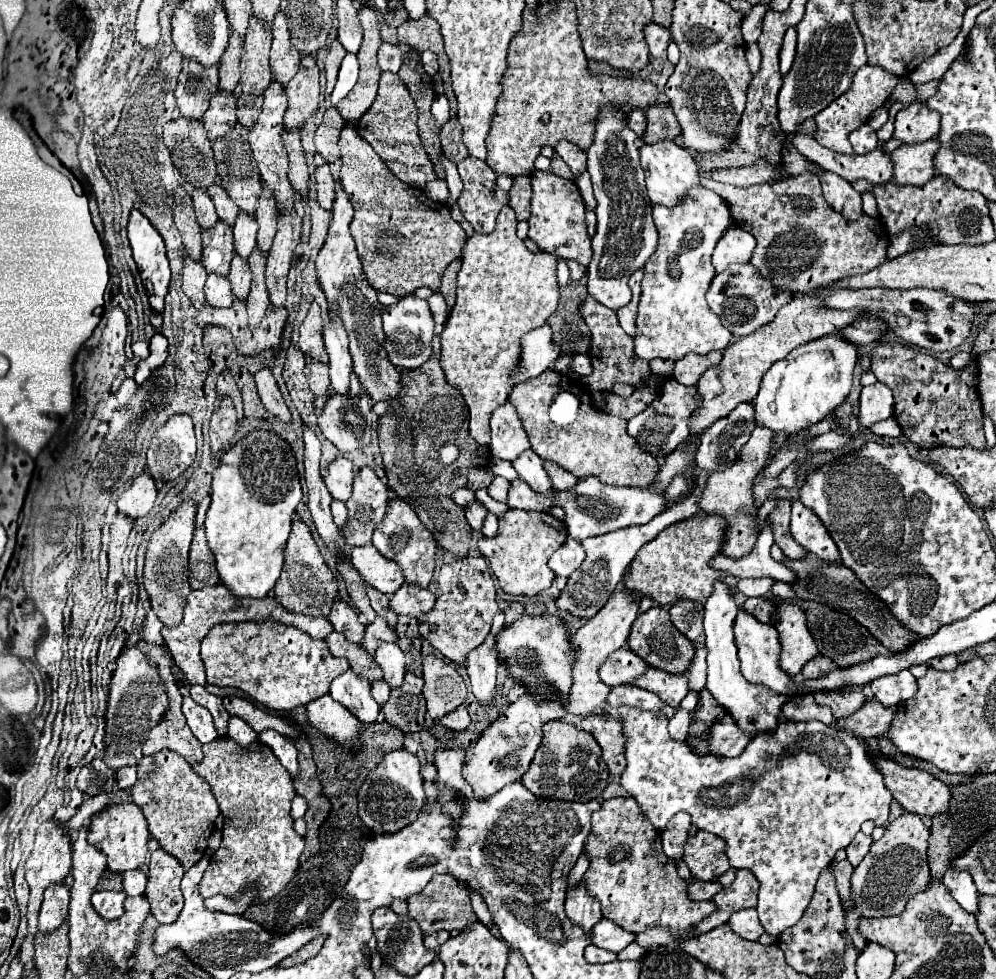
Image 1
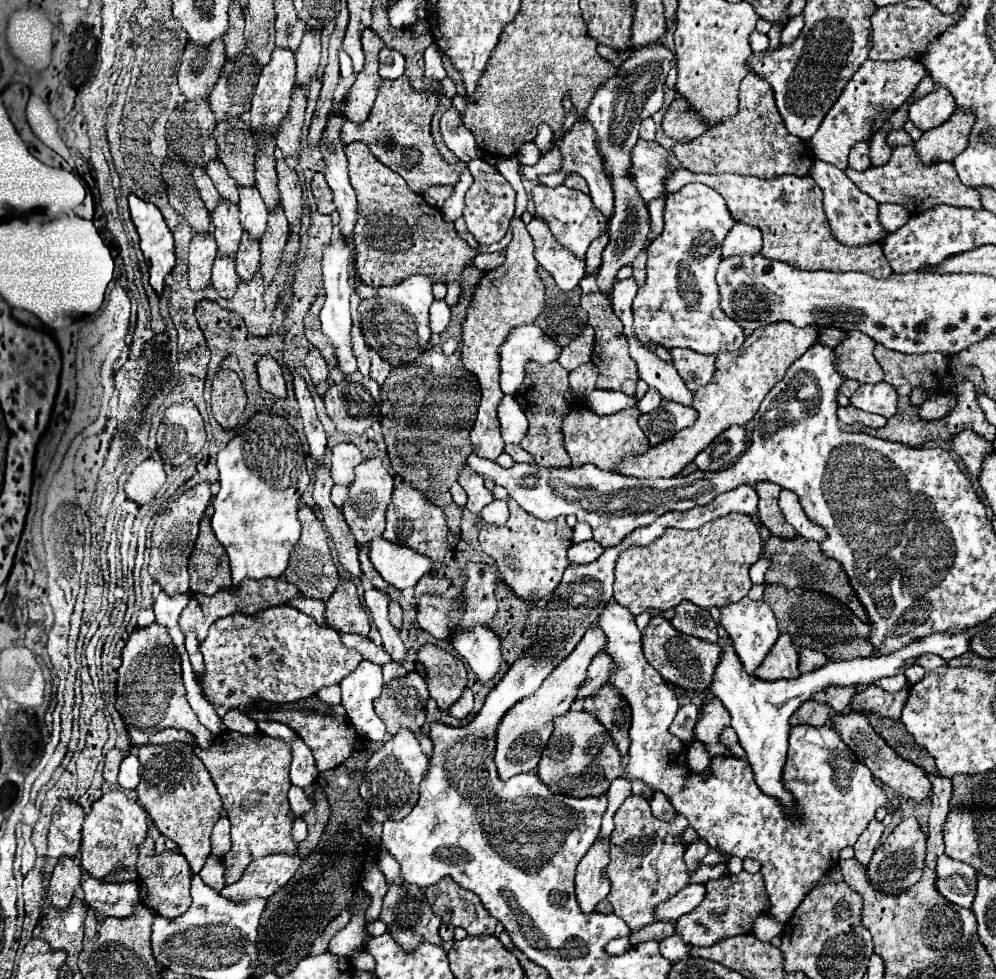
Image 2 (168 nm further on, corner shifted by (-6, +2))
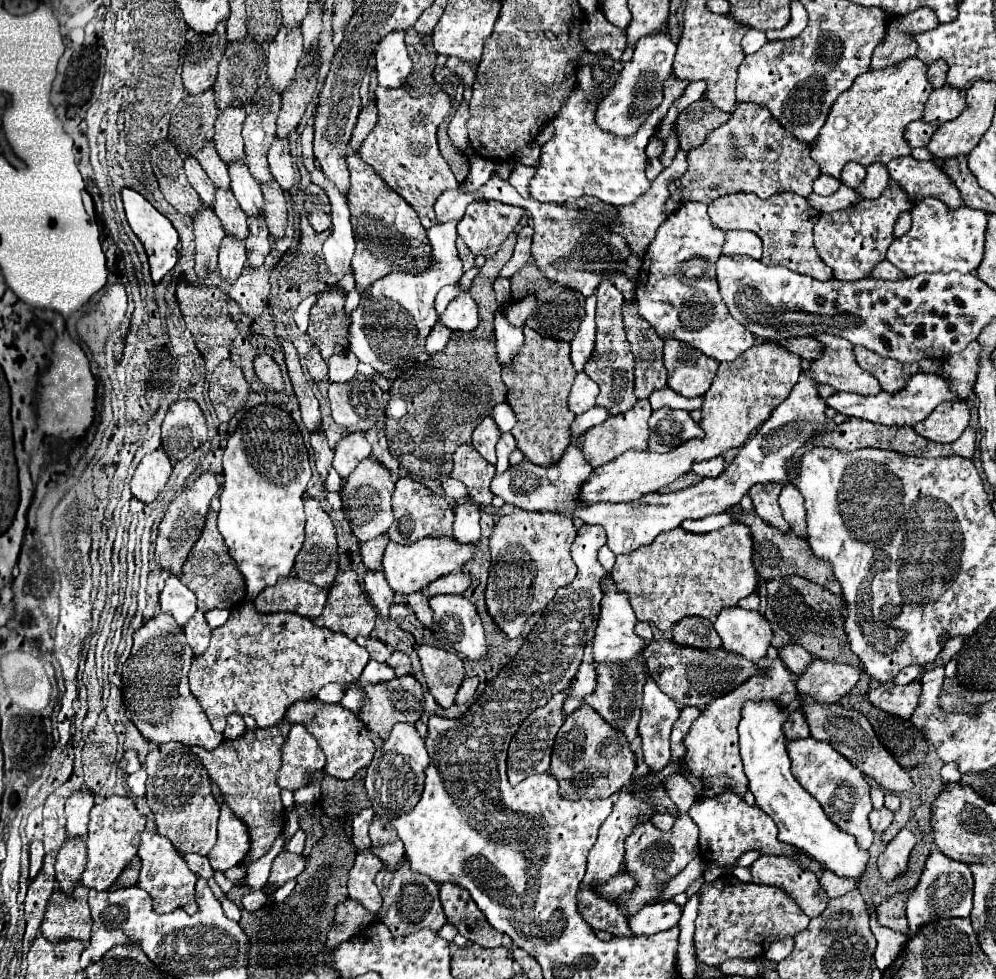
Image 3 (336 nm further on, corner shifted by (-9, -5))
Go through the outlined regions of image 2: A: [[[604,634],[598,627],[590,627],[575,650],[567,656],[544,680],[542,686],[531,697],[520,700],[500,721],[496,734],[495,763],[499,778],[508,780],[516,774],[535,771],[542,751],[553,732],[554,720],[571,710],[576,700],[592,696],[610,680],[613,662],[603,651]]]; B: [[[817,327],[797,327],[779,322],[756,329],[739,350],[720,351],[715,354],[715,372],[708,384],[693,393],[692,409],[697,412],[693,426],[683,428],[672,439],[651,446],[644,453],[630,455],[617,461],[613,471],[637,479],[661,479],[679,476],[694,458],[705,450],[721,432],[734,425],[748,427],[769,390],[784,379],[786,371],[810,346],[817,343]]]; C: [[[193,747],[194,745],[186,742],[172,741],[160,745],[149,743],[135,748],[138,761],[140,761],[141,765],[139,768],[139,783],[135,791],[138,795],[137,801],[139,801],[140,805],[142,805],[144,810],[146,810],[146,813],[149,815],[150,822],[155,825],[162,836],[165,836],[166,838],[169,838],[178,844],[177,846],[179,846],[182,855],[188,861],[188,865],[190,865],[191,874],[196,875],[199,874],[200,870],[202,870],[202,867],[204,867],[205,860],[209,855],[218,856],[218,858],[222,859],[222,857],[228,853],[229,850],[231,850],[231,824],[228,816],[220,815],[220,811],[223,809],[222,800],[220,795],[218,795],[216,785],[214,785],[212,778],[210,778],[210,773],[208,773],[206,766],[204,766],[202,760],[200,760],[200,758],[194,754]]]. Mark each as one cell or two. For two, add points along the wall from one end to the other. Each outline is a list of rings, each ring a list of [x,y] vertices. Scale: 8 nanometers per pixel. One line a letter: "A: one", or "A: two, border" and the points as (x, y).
A: two, border (602, 651), (597, 653), (587, 665), (586, 674), (575, 695), (576, 699)
B: one
C: two, border (220, 815), (211, 829), (211, 854)

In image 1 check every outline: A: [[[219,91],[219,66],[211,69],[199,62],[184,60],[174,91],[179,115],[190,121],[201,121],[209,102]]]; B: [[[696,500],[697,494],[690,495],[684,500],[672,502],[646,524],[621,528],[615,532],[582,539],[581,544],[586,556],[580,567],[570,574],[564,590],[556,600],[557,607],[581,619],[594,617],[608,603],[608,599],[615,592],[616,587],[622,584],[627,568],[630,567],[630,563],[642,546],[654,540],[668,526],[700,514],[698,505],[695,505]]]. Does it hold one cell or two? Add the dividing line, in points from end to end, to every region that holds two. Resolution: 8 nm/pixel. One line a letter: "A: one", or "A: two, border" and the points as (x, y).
A: one
B: one

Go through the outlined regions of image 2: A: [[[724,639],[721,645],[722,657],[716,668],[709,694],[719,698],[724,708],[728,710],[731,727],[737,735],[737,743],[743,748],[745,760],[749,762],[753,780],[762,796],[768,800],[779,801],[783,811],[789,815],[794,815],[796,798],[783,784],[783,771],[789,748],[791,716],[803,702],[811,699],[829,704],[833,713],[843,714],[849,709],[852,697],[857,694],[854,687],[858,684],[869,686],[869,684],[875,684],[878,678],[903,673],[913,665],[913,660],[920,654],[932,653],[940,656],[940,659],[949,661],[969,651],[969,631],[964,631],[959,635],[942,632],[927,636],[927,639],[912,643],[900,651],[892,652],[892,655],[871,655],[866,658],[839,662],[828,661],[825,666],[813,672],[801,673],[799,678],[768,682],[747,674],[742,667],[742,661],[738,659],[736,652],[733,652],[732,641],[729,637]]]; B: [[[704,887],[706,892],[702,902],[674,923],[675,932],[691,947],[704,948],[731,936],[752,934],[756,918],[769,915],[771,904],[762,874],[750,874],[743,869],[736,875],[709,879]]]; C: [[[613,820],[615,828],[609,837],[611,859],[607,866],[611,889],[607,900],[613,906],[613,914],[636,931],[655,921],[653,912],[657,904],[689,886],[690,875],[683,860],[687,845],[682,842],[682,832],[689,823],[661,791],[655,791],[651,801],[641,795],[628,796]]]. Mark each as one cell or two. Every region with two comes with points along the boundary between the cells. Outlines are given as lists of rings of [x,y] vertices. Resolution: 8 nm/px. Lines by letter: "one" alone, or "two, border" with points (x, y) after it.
A: two, border (854, 686), (835, 684), (824, 687), (811, 698)
B: one
C: two, border (649, 801), (651, 812), (662, 820), (671, 820), (675, 811)

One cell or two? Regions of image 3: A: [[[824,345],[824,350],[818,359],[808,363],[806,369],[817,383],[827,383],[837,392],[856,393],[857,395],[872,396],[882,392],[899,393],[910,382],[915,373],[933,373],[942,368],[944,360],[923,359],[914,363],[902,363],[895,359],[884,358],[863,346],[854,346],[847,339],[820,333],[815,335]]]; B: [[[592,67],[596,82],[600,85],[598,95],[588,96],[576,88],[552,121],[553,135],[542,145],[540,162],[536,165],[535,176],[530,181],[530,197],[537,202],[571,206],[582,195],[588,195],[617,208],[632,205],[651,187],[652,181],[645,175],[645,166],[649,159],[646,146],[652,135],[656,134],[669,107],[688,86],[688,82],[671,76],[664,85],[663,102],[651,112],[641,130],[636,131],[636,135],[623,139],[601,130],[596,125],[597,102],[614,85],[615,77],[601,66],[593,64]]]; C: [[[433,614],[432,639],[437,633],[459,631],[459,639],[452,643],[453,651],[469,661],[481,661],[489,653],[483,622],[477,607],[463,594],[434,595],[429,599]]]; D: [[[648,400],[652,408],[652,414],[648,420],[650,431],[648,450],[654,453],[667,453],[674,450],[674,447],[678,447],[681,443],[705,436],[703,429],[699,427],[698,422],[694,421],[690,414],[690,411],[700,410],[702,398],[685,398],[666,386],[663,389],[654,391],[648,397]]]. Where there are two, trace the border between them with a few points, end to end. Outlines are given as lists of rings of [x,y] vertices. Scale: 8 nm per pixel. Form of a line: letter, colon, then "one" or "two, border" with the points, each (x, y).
A: two, border (854, 346), (853, 351), (856, 361), (875, 377), (883, 391)
B: one
C: one
D: two, border (652, 410), (662, 406), (669, 406), (689, 412)

